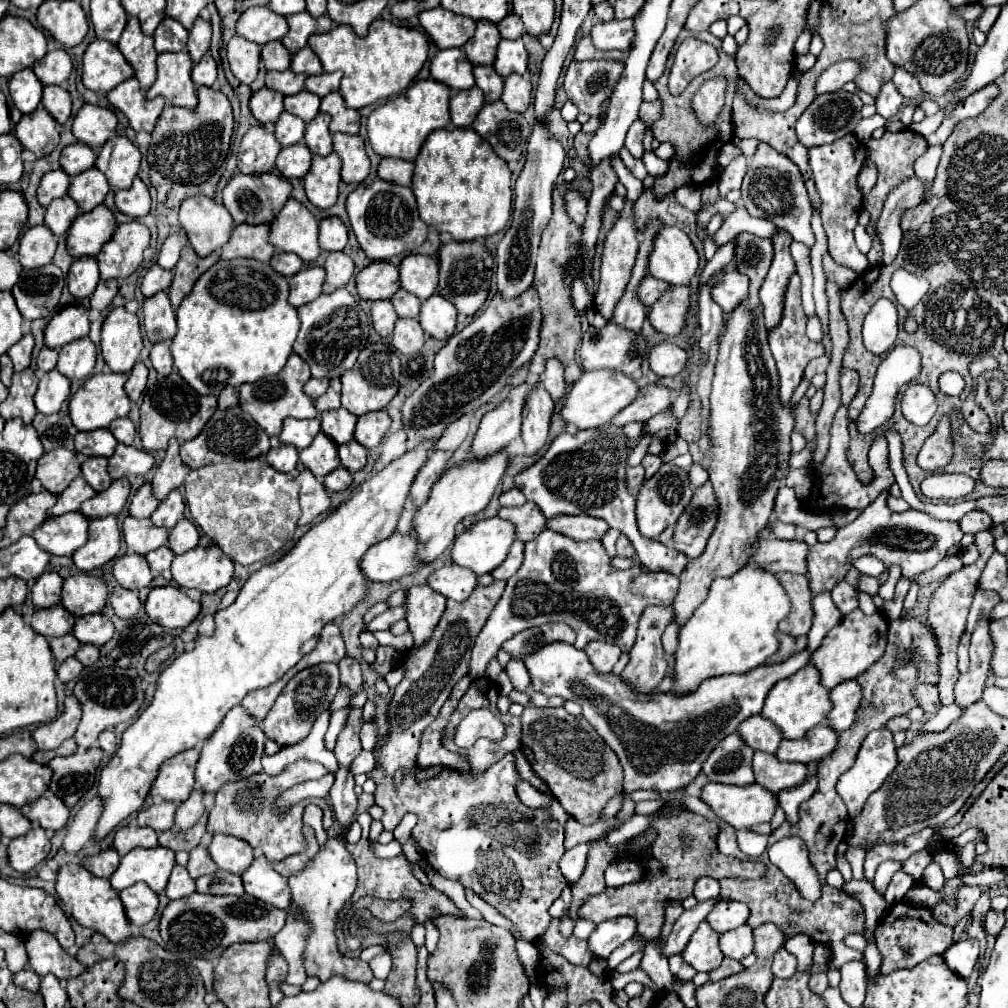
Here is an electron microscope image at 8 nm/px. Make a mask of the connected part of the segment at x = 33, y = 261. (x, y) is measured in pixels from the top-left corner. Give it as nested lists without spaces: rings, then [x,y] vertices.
[[[32,226],[24,232],[20,238],[18,248],[18,262],[24,268],[40,268],[44,264],[52,262],[52,256],[56,252],[56,236],[48,226]]]

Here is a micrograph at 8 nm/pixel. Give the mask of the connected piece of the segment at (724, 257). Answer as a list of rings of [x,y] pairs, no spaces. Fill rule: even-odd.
[[[732,242],[720,246],[720,248],[716,250],[714,258],[712,258],[710,262],[706,262],[704,270],[700,272],[700,284],[698,284],[698,288],[702,288],[712,276],[716,276],[720,270],[724,270],[724,268],[732,262],[732,256],[734,256],[734,248],[732,248],[732,246],[734,246]]]

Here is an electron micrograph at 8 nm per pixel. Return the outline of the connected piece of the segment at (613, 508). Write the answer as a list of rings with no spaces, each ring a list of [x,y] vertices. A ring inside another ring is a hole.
[[[608,424],[592,430],[578,430],[576,434],[562,432],[554,438],[538,462],[514,476],[514,486],[526,496],[526,500],[534,502],[546,518],[558,514],[588,514],[606,520],[632,542],[640,564],[650,570],[666,570],[680,576],[688,558],[678,550],[660,544],[658,540],[644,538],[638,532],[634,496],[626,488],[626,460],[628,446],[622,428]]]

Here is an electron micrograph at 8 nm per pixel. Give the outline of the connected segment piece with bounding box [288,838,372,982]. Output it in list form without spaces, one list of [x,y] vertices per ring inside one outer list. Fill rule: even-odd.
[[[328,838],[324,848],[320,848],[320,852],[304,866],[304,870],[288,878],[288,886],[292,890],[292,906],[298,908],[300,916],[310,926],[310,934],[306,938],[306,948],[302,954],[306,974],[318,978],[320,982],[326,982],[332,976],[342,976],[354,982],[370,982],[372,980],[370,966],[360,960],[344,958],[338,952],[338,944],[334,936],[336,914],[356,888],[356,864],[350,852],[346,850],[344,842],[338,838]]]

